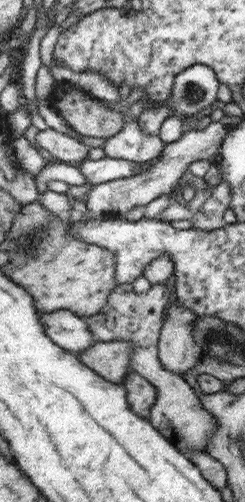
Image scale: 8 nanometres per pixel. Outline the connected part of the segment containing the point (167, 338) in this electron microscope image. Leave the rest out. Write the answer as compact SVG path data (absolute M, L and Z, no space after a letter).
M178 299L167 305L157 341L157 356L165 370L182 375L198 363L202 351L192 335L195 317Z

